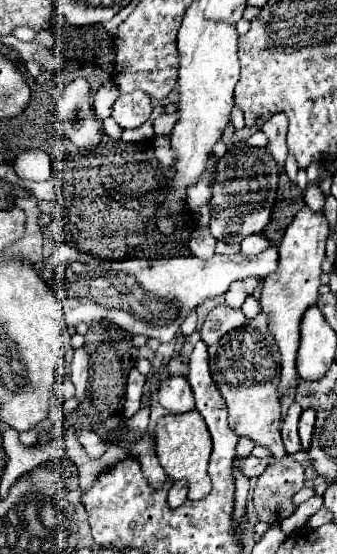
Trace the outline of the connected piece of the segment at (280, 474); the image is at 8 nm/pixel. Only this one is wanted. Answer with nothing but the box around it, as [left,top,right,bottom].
[254,454,304,522]

